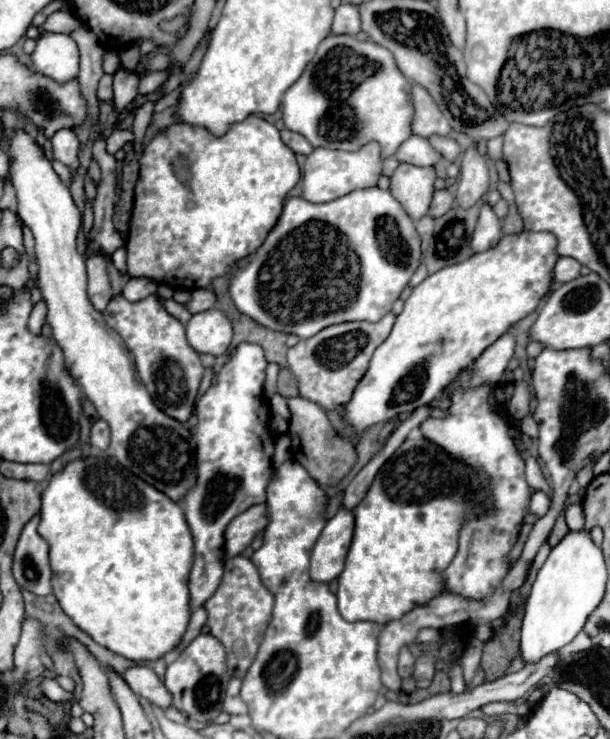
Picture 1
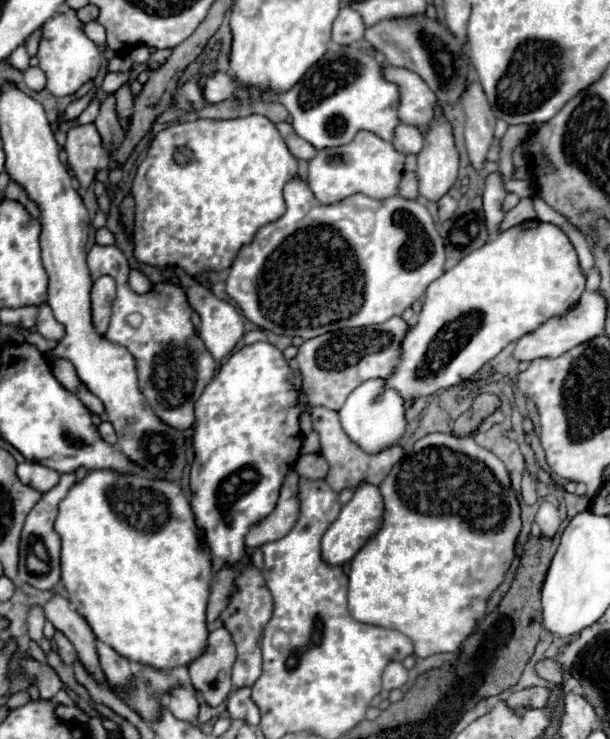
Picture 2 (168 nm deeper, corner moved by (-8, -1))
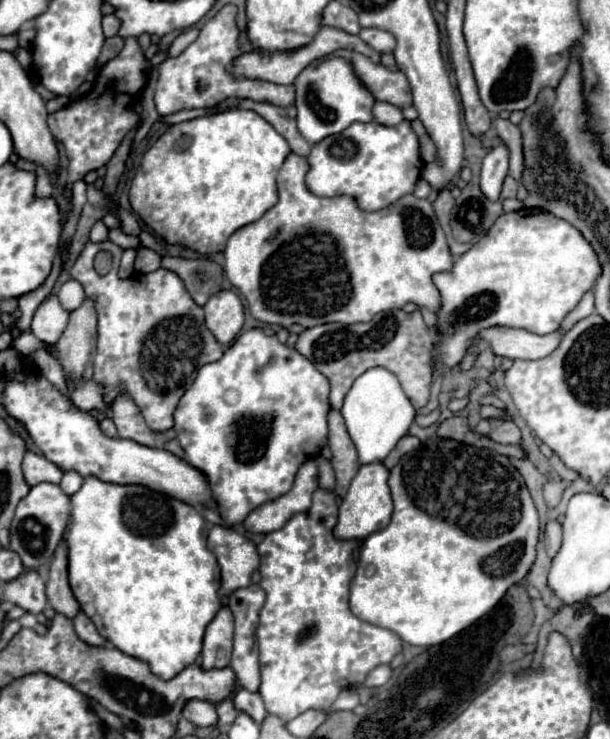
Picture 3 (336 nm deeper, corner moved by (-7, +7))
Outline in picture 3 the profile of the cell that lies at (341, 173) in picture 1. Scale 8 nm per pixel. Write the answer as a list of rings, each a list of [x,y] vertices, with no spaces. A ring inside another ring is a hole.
[[[407,120],[393,128],[377,122],[355,122],[343,130],[343,134],[317,142],[307,160],[309,172],[305,182],[315,196],[347,194],[353,196],[363,210],[381,210],[403,194],[411,194],[423,168],[417,136]]]

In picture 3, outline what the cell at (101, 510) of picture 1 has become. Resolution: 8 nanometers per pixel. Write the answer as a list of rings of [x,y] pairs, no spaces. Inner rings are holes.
[[[87,476],[81,490],[71,496],[71,524],[69,524],[69,530],[67,530],[67,536],[65,536],[71,590],[73,590],[75,598],[77,598],[77,602],[81,604],[81,610],[97,626],[99,634],[105,640],[109,640],[117,650],[147,662],[151,666],[151,670],[155,674],[159,674],[159,678],[173,678],[175,674],[179,674],[179,670],[191,666],[197,660],[199,650],[203,646],[205,628],[215,618],[217,610],[221,608],[221,602],[219,602],[219,596],[217,596],[217,590],[219,590],[219,566],[215,566],[215,554],[207,548],[207,534],[209,534],[207,522],[205,522],[205,518],[199,514],[199,510],[195,506],[189,506],[187,502],[171,498],[171,512],[169,512],[169,496],[159,494],[159,492],[147,488],[147,486],[111,484],[111,482],[103,482],[103,480],[95,478],[95,476]]]

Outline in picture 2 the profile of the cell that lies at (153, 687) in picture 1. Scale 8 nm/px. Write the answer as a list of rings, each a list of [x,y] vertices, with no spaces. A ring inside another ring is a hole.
[[[176,688],[170,692],[170,698],[168,698],[168,706],[170,706],[170,712],[180,718],[180,720],[186,720],[186,722],[192,722],[196,716],[198,716],[198,696],[194,690],[190,688]]]

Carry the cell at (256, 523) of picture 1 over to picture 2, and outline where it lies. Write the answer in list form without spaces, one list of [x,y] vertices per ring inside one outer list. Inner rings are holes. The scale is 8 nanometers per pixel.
[[[292,470],[280,490],[280,500],[274,512],[268,518],[264,518],[258,526],[250,528],[250,532],[246,534],[248,548],[258,548],[266,542],[280,540],[284,534],[288,534],[288,530],[292,530],[292,526],[296,524],[296,518],[300,516],[300,506],[296,506],[296,482],[298,480],[300,476],[296,474],[296,470]]]

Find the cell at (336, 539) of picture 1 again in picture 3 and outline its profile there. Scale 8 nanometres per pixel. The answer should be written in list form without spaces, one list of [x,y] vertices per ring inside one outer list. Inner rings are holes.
[[[379,462],[359,468],[357,476],[353,478],[353,482],[339,506],[339,520],[333,530],[335,538],[363,540],[363,538],[371,536],[373,532],[383,530],[383,526],[387,526],[387,522],[391,520],[391,494],[389,494],[389,486],[387,486],[387,474],[389,474],[389,470]]]

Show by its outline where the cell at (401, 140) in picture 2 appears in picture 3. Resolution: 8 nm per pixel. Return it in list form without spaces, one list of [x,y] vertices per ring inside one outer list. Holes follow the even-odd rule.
[[[375,102],[373,114],[375,114],[375,122],[379,122],[383,126],[397,126],[397,124],[401,124],[405,120],[401,108],[391,106],[387,102]]]

